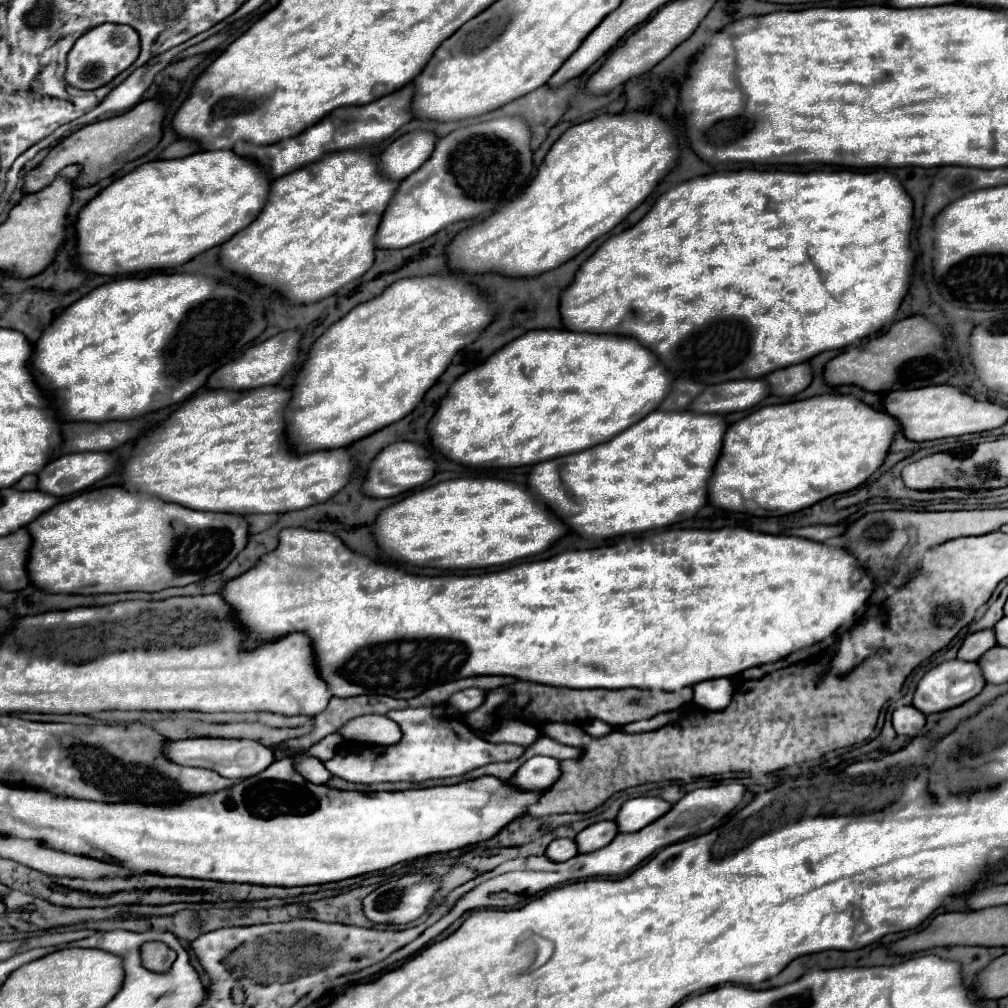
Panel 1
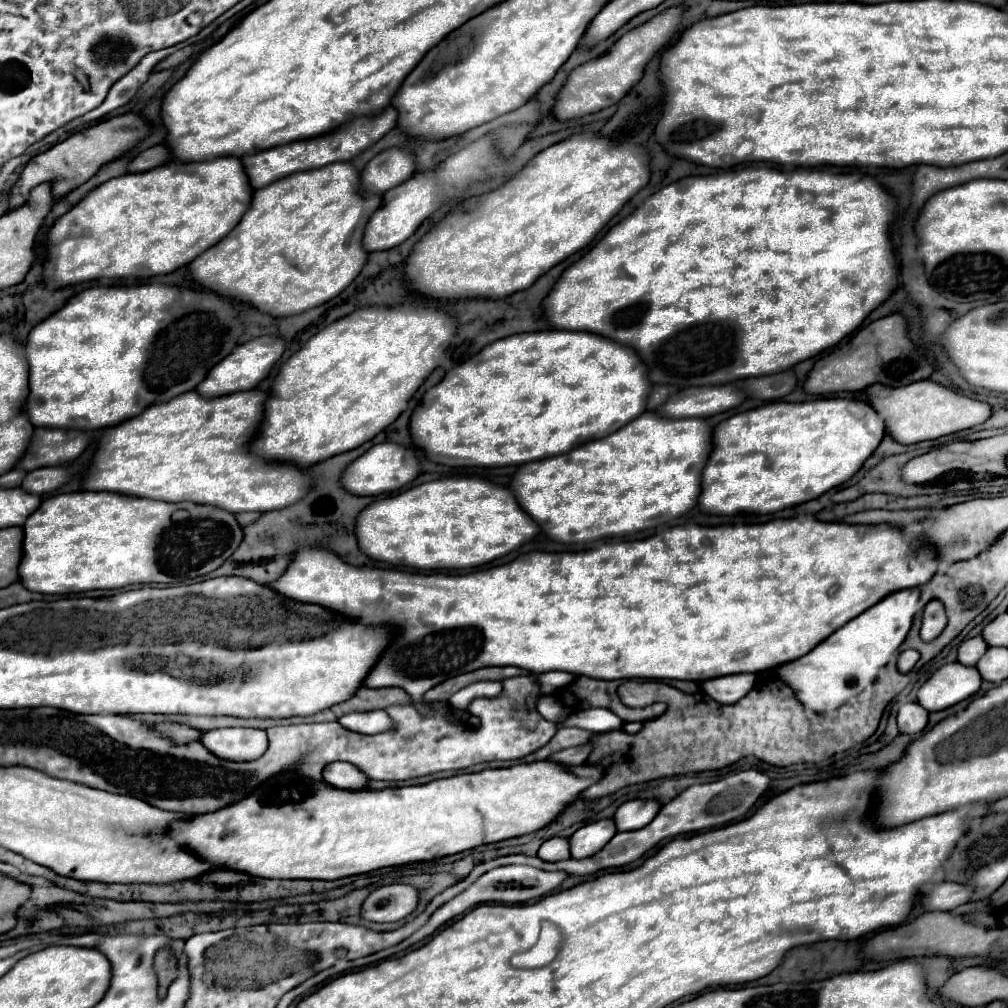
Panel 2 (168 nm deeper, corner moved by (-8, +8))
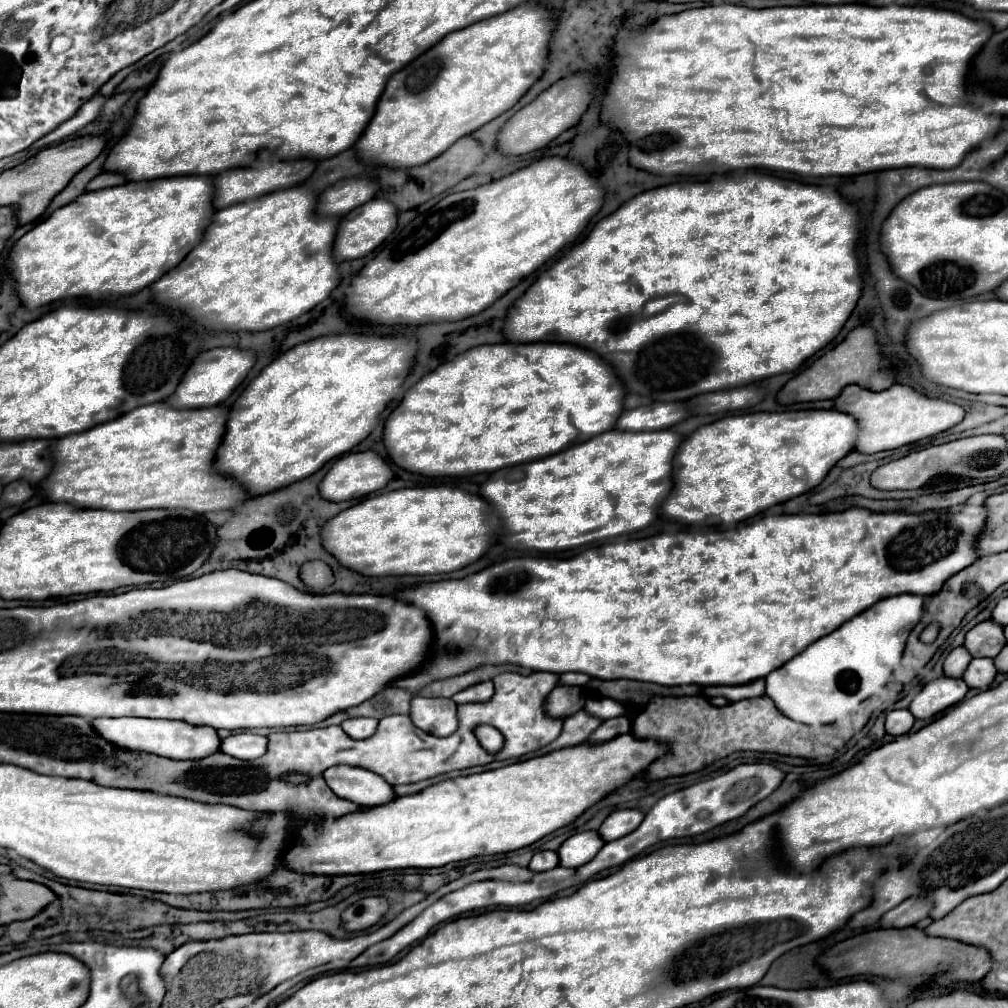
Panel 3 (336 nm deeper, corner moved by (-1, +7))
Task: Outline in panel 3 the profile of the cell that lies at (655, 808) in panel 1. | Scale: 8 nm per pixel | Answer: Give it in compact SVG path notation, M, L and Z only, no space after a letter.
M617 809L603 821L603 825L599 827L599 833L605 841L615 841L619 837L625 837L633 829L637 829L643 817L645 815L639 809Z

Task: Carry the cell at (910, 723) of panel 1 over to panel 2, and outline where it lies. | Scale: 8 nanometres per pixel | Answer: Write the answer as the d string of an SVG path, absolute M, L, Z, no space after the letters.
M902 704L898 710L898 728L902 734L918 734L928 724L928 712L920 704Z

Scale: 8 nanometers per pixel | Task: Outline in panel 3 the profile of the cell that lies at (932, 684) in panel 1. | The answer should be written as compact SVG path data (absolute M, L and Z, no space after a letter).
M943 675L939 679L929 681L921 689L921 693L915 695L909 711L917 719L931 719L933 715L949 709L951 705L957 705L967 695L967 691L969 687L965 685L963 679Z

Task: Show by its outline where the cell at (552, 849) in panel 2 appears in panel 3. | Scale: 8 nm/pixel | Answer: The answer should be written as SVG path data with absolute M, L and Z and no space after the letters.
M539 851L533 855L531 863L529 863L529 869L533 871L547 871L547 869L553 869L559 865L559 857L555 851Z

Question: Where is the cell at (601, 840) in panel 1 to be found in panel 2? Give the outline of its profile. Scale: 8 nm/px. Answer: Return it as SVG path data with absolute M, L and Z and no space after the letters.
M610 818L582 826L568 840L572 858L582 860L582 858L594 856L596 852L600 852L600 848L604 848L612 840L614 834L616 834L616 824Z

